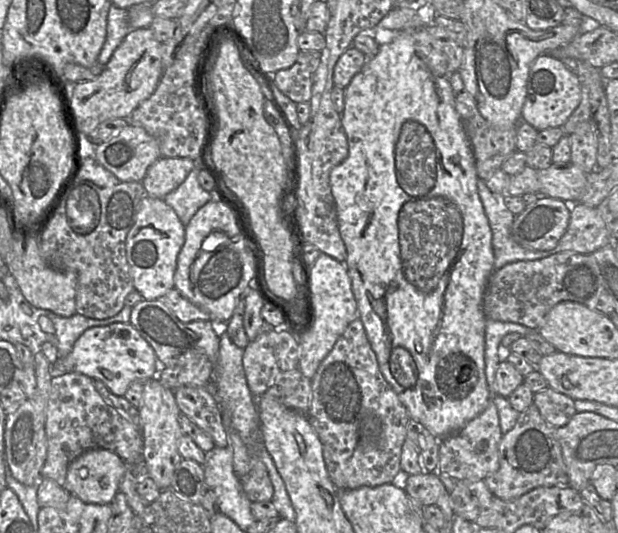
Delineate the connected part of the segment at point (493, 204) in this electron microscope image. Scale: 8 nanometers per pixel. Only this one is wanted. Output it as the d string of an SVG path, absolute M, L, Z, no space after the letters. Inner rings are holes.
M478 179L477 187L492 232L494 269L498 270L506 264L518 262L517 258L543 256L546 251L526 250L513 240L511 228L515 215L506 207L505 195L491 192L484 180Z

